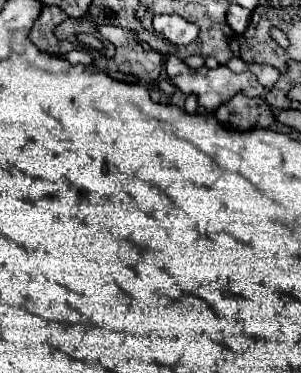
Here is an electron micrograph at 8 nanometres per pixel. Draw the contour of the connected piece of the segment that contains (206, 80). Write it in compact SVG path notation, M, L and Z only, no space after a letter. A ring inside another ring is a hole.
M169 55L167 57L167 63L165 63L165 69L167 69L167 75L169 79L173 81L173 85L177 89L181 89L185 95L195 95L197 97L197 103L207 109L207 111L215 111L221 103L229 101L235 93L247 93L247 97L259 97L263 93L263 85L257 81L257 77L251 73L251 71L245 71L245 73L233 73L229 71L225 65L219 65L217 69L207 69L207 67L201 67L201 69L189 69L183 61L179 61L175 55Z

